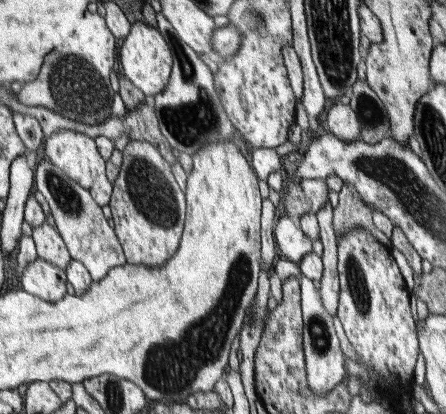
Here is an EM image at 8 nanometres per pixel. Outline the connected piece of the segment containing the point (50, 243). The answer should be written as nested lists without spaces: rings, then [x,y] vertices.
[[[45,220],[37,228],[31,228],[29,236],[35,242],[35,250],[37,250],[39,258],[43,258],[43,260],[47,260],[59,268],[65,268],[71,262],[71,256],[67,252],[63,238],[55,232],[55,228],[49,220]]]

